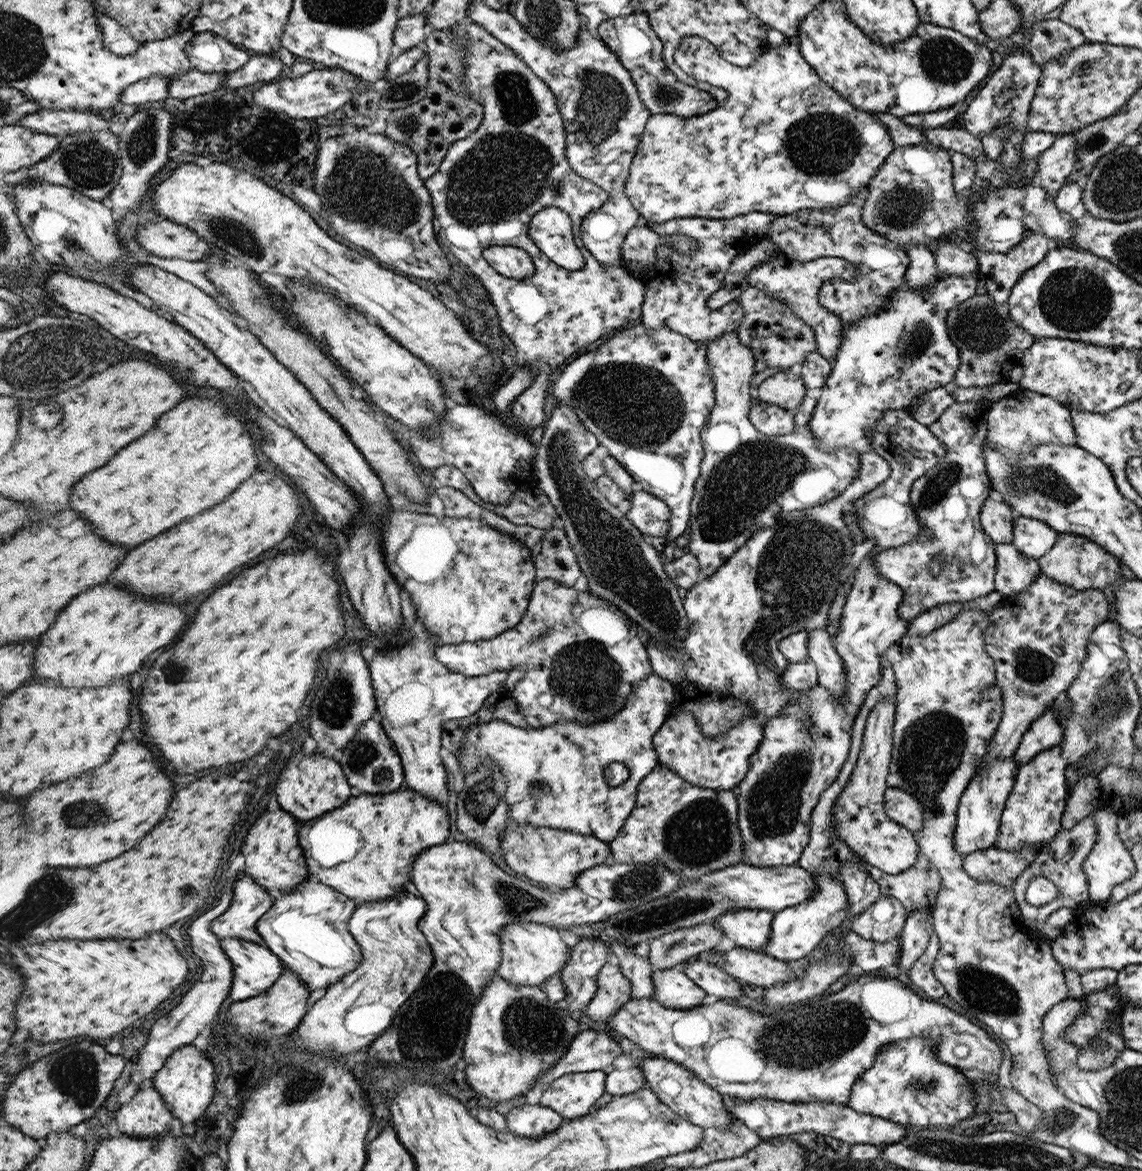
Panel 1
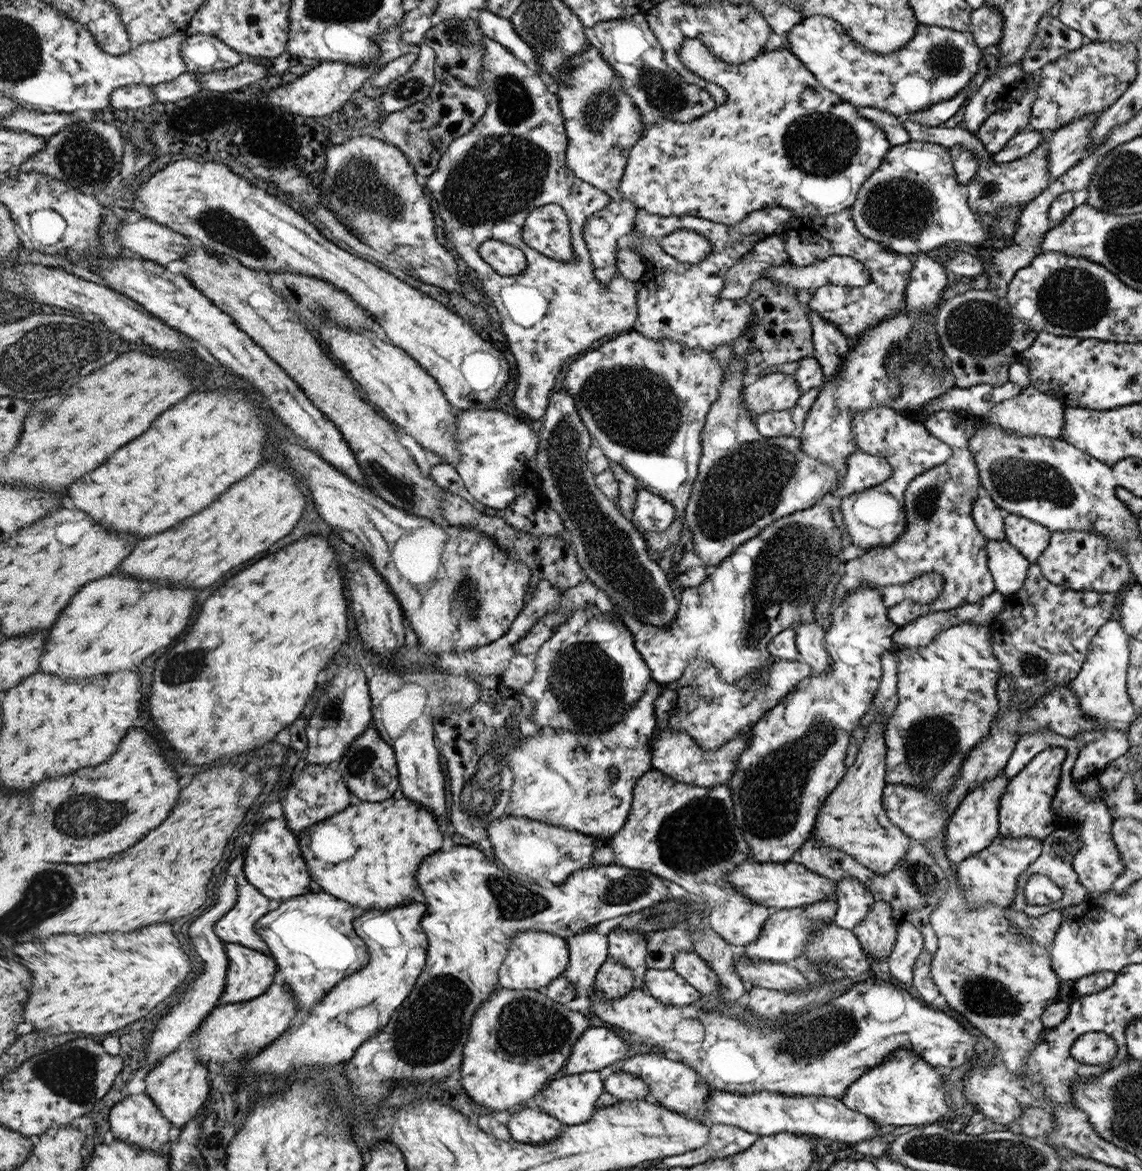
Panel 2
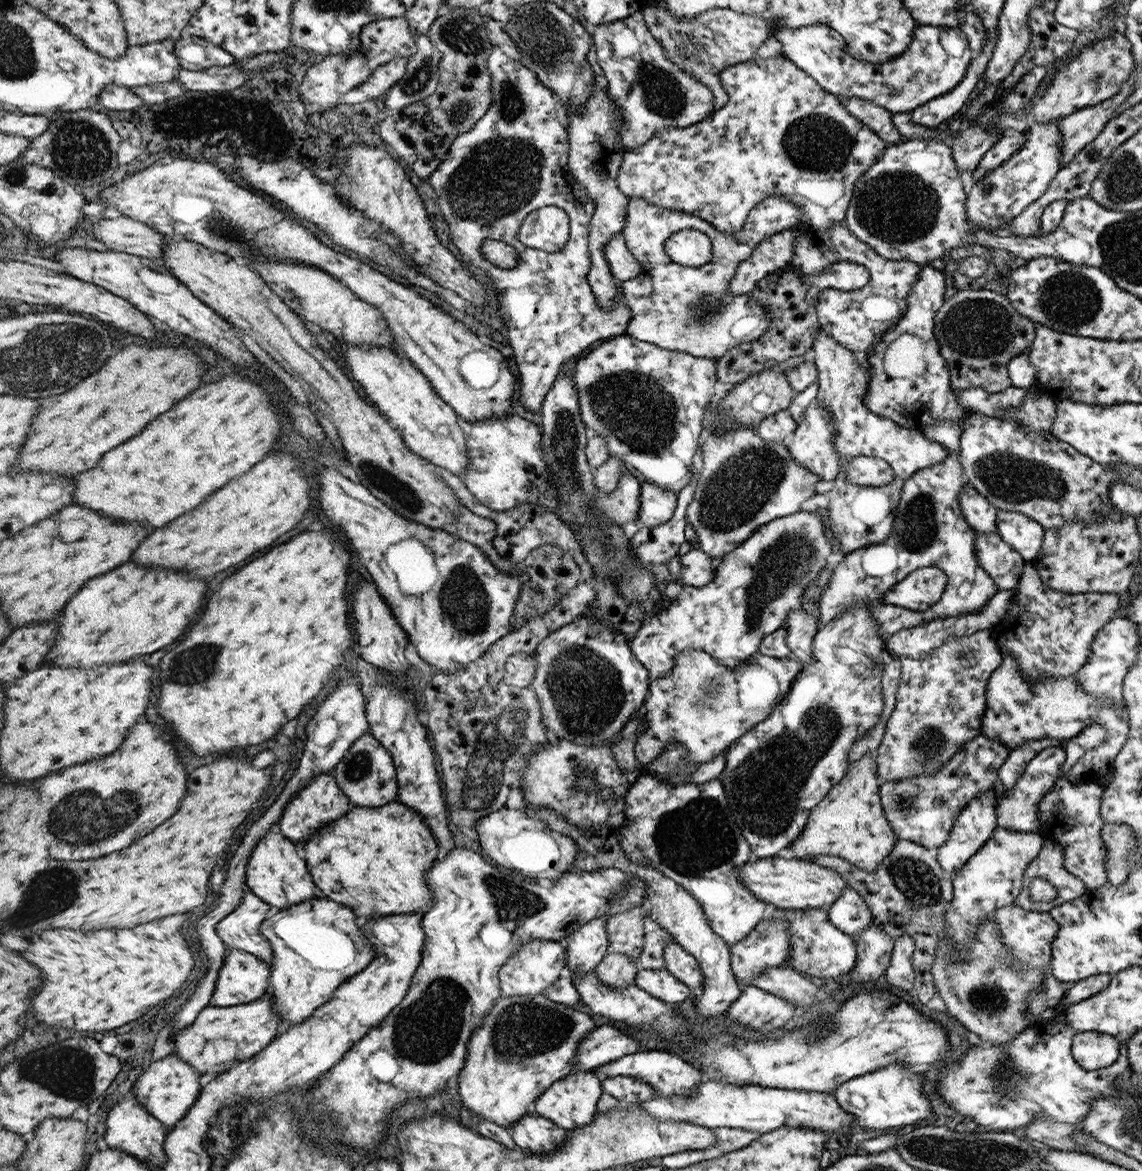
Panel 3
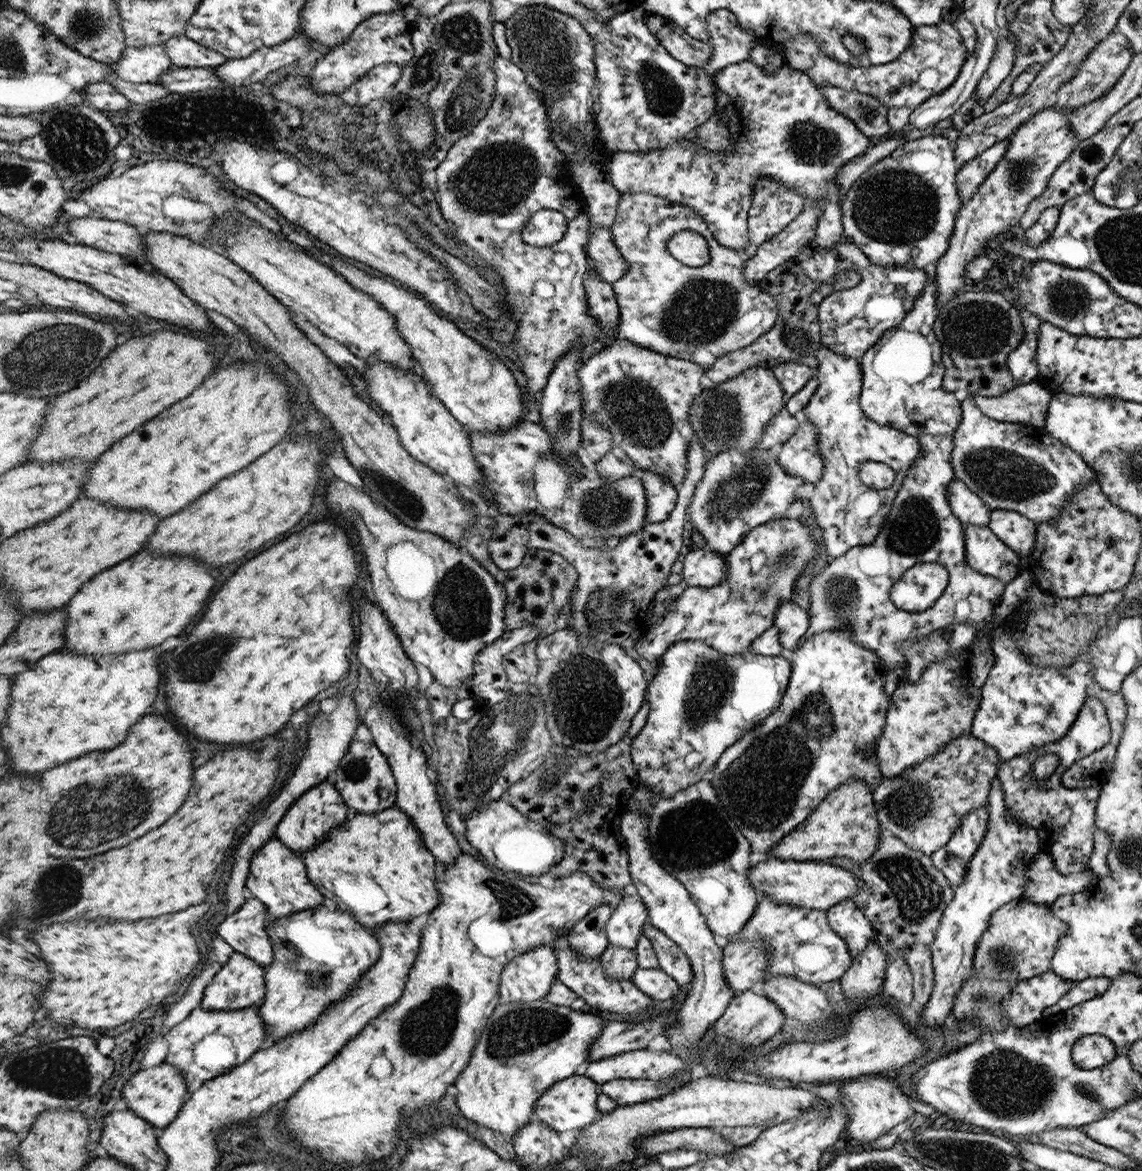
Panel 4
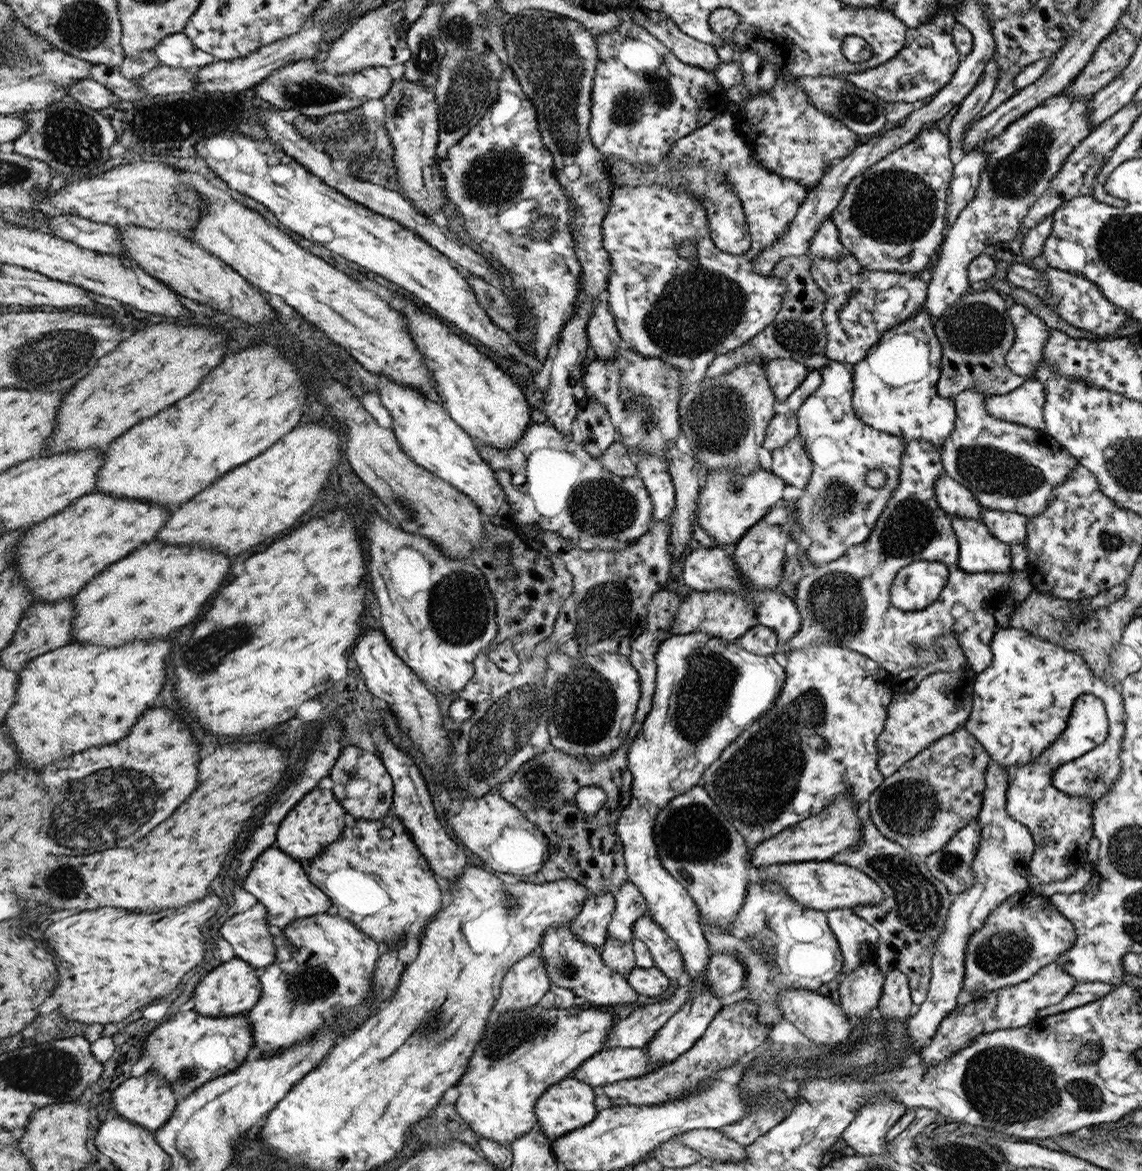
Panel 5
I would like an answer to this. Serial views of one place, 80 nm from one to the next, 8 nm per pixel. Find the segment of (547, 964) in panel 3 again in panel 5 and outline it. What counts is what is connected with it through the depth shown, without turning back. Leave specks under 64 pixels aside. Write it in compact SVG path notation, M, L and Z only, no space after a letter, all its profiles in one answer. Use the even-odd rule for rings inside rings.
M534 951L513 966L503 979L502 994L494 1006L493 1014L539 1004L551 986L544 959L539 951Z

